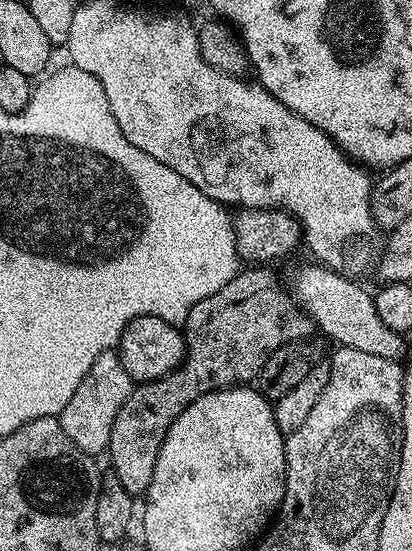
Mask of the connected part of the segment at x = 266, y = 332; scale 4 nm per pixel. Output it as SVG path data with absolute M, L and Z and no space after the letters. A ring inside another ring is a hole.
M247 266L235 275L217 294L209 294L209 298L201 298L193 310L189 310L187 319L181 325L183 341L187 344L187 356L183 365L165 378L154 380L148 384L135 384L129 398L121 410L117 410L117 422L113 422L113 434L109 438L107 452L111 456L110 471L118 477L125 490L133 497L142 497L149 490L149 482L153 482L153 466L157 466L157 454L161 454L161 446L165 442L165 434L169 426L197 398L222 388L247 386L258 377L261 366L273 354L273 350L281 350L294 340L306 340L316 335L315 324L306 316L303 309L295 303L294 296L279 281L279 276L271 266Z

